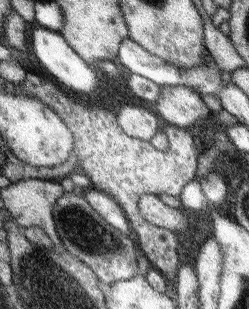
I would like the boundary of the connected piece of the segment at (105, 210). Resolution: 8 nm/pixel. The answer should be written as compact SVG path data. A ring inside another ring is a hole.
M89 188L83 192L83 197L92 207L92 210L95 210L98 216L101 216L118 232L126 236L132 235L132 228L129 226L129 221L125 216L124 210L108 193Z

